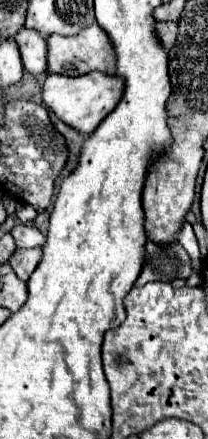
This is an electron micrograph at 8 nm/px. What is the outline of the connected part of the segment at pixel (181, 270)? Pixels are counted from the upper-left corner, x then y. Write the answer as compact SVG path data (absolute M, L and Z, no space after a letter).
M146 242L146 262L142 274L136 280L136 286L144 286L146 282L172 282L176 278L186 280L192 274L192 260L188 252L180 244L158 246Z

